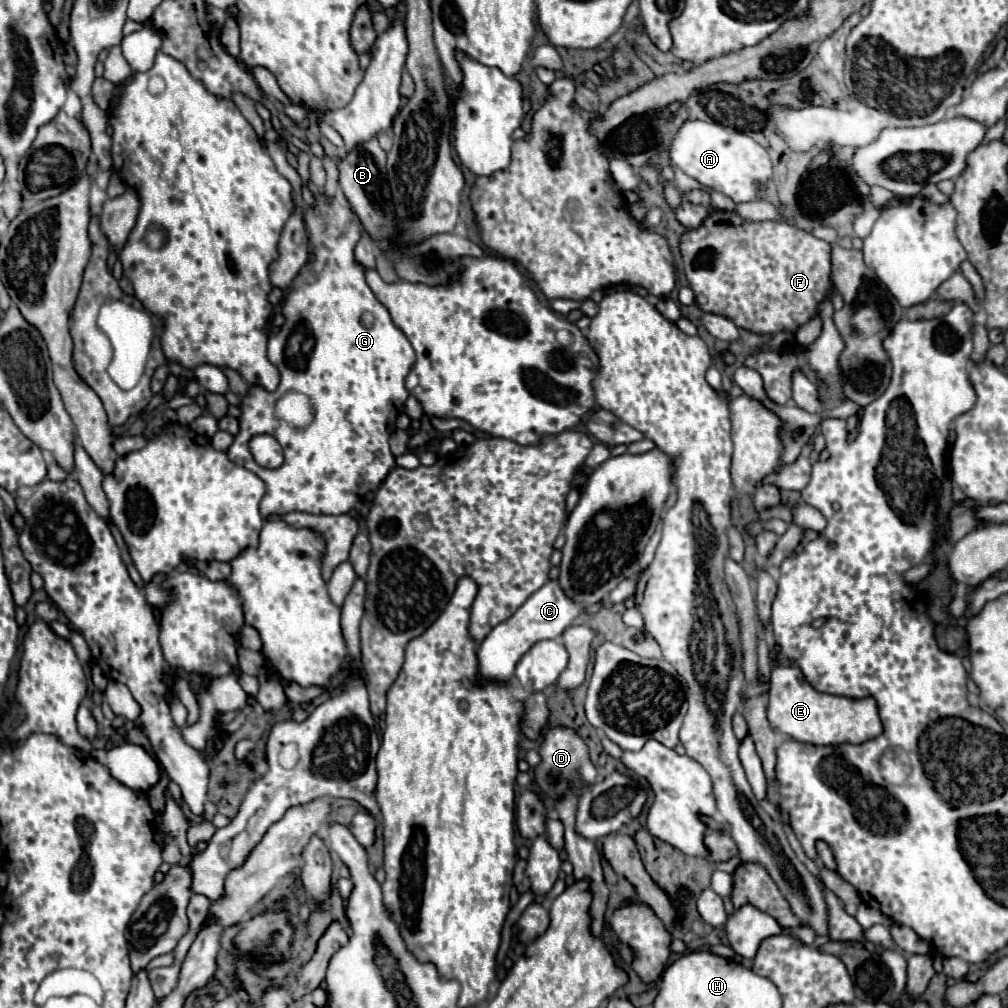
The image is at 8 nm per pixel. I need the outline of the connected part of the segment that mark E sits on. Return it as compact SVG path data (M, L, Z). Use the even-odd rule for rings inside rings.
M781 665L771 673L771 689L769 689L769 723L771 727L783 731L795 741L813 743L813 745L841 745L841 743L865 743L883 733L883 725L879 719L877 703L873 697L851 699L841 695L821 693L805 681L799 667Z

